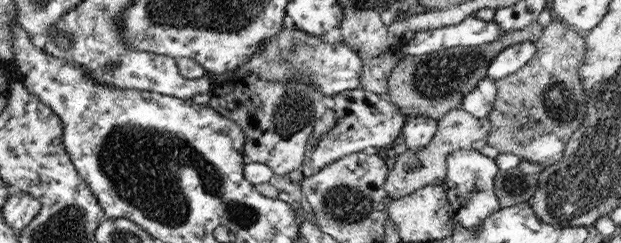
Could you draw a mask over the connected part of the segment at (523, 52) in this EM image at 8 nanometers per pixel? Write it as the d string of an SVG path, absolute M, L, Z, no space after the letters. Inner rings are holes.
M533 41L509 45L490 61L487 67L488 80L501 80L503 77L512 75L532 59L536 50L536 43Z

